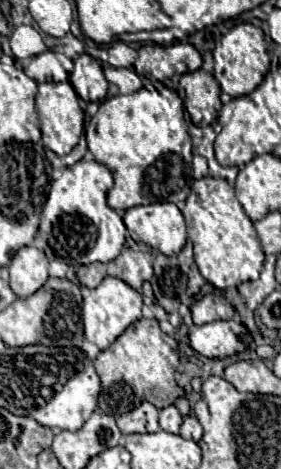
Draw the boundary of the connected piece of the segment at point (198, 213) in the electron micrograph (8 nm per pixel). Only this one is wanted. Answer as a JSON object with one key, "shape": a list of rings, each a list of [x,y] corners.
{"shape":[[[202,177],[192,183],[188,199],[180,205],[186,219],[188,237],[194,243],[194,259],[200,275],[218,289],[238,287],[244,281],[254,281],[264,265],[264,251],[260,247],[254,223],[238,203],[234,189],[226,179]]]}

